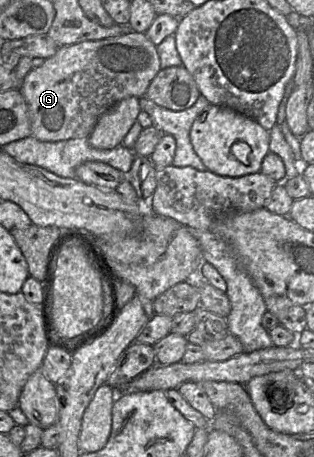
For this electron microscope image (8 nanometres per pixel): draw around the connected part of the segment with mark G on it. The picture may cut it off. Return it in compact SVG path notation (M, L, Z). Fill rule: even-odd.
M127 30L116 37L59 47L57 52L45 59L40 67L31 69L19 88L27 103L31 136L49 142L88 138L99 117L107 109L125 98L143 97L160 70L156 46L144 33Z

